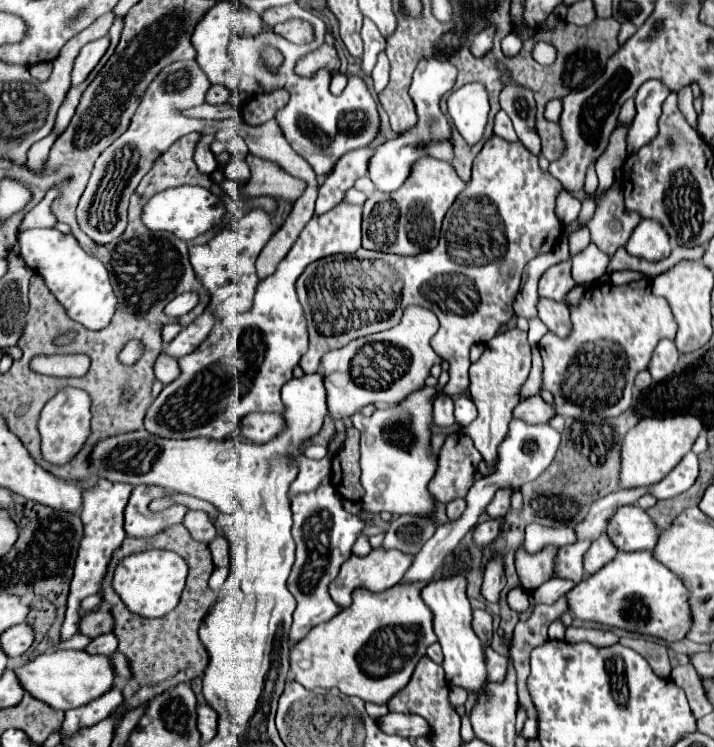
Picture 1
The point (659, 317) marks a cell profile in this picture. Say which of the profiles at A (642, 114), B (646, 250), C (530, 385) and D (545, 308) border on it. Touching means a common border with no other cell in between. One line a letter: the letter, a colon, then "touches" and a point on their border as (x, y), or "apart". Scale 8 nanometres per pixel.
A: apart
B: apart
C: touches (543, 367)
D: touches (569, 332)

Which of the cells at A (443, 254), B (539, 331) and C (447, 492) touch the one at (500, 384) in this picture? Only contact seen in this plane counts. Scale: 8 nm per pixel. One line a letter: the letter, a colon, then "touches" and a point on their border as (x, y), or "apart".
A: touches (468, 376)
B: touches (528, 340)
C: touches (473, 443)

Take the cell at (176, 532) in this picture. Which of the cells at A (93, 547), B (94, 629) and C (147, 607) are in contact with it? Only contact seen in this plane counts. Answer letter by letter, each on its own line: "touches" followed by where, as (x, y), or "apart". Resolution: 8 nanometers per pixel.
A: touches (118, 547)
B: touches (112, 616)
C: touches (139, 552)

